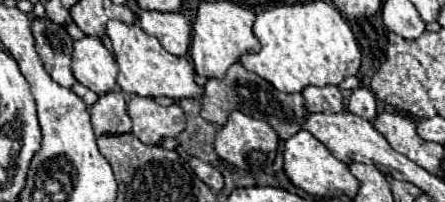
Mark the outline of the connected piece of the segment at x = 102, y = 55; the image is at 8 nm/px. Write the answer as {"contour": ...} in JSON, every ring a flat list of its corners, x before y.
{"contour":[[83,36,81,40,75,40,71,68,75,78,99,96,115,88,119,68,109,50,97,38]]}

